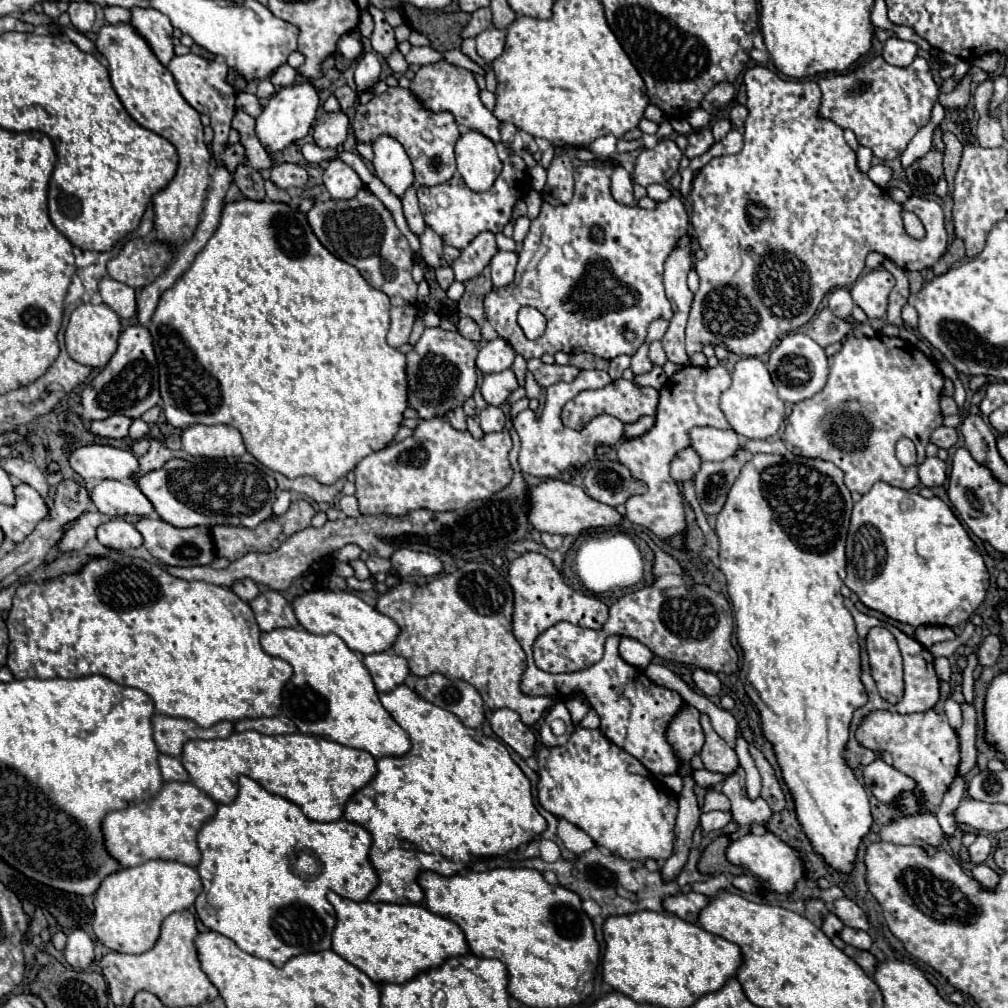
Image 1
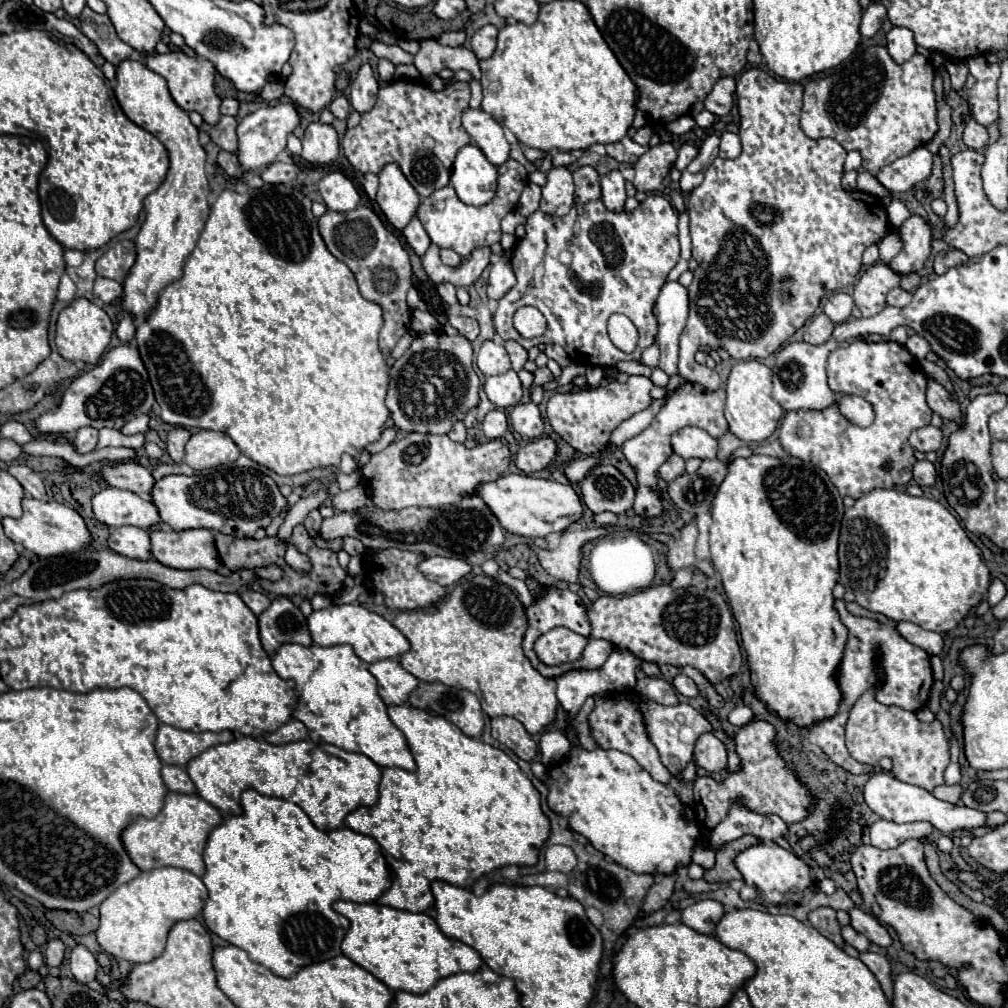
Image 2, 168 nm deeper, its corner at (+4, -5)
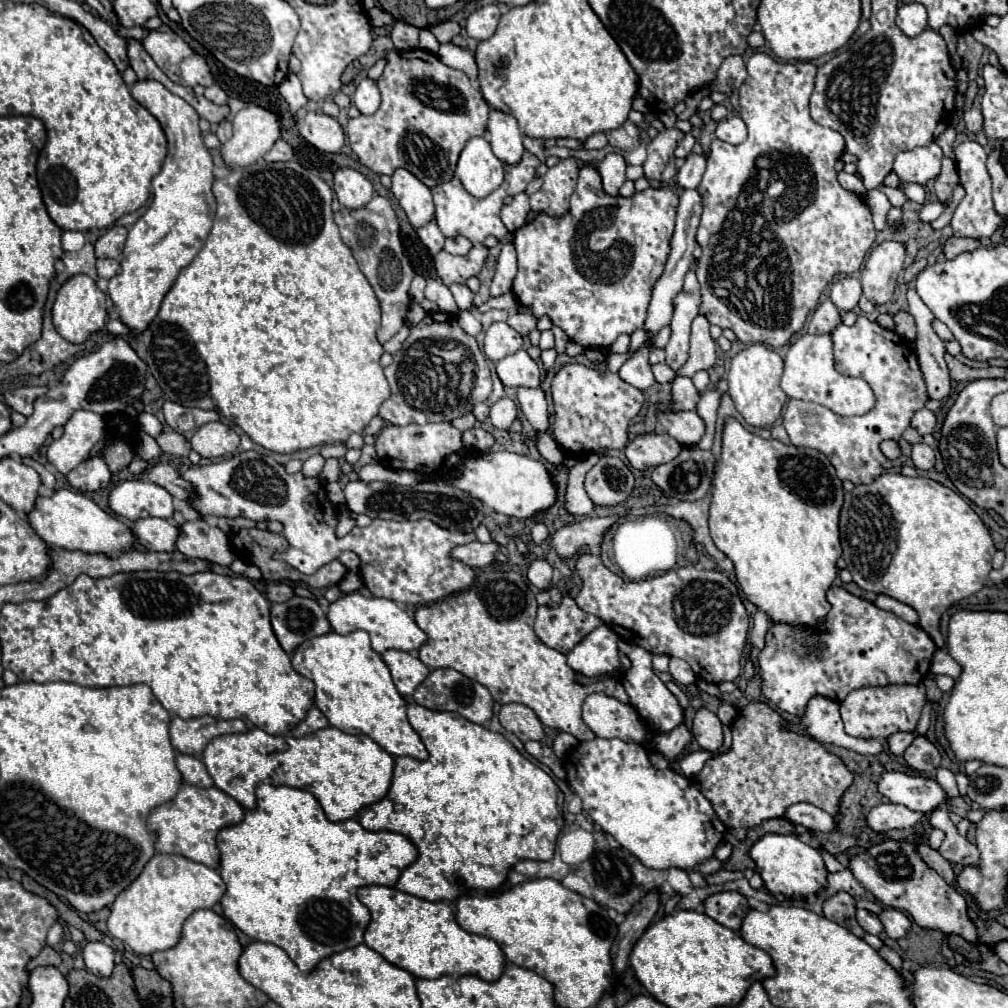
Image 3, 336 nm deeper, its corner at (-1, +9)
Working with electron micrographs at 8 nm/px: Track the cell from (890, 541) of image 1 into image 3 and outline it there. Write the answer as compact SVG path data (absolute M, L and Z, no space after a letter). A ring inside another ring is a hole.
M892 472L882 474L872 484L856 486L852 492L846 492L840 512L840 540L844 550L842 558L854 582L862 590L886 594L912 606L920 616L920 626L939 649L945 647L944 636L938 632L940 616L986 584L996 552L984 522L960 494L930 478L908 478Z

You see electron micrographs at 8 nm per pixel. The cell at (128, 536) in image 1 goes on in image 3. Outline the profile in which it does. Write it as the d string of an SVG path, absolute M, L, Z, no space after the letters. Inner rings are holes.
M148 516L148 518L140 518L132 524L132 534L146 550L172 552L176 536L178 536L178 526L170 524L164 518Z

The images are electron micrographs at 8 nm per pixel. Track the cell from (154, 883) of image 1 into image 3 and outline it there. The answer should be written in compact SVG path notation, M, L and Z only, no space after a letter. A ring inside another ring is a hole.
M154 854L142 874L116 896L108 916L108 932L128 944L136 954L168 950L178 942L182 922L194 910L212 908L222 898L224 890L226 886L216 870L188 860L186 856Z

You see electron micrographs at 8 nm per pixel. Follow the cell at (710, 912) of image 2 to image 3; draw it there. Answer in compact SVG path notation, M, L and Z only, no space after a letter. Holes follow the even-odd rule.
M718 892L704 900L704 914L730 930L740 928L742 918L748 910L750 906L746 898L738 892Z

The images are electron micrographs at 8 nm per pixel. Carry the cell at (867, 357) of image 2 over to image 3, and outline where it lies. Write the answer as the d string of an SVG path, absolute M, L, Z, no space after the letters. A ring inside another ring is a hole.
M858 316L854 326L836 326L832 332L832 342L836 370L840 374L860 376L870 384L876 394L874 410L866 412L864 416L846 418L814 402L790 400L782 416L782 424L794 446L806 446L826 454L836 468L840 480L850 480L854 484L870 484L886 470L904 466L910 458L912 446L900 444L902 456L898 460L886 460L880 452L880 442L884 438L900 440L902 432L910 426L910 418L928 402L926 384L910 342L896 332L878 326L866 316Z

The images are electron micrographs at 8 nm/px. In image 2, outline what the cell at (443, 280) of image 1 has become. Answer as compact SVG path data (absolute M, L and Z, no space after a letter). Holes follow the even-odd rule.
M439 284L439 286L437 286L437 292L439 292L439 296L443 298L445 304L449 304L449 306L459 304L459 302L457 302L457 296L455 296L455 286L453 286L453 284Z

